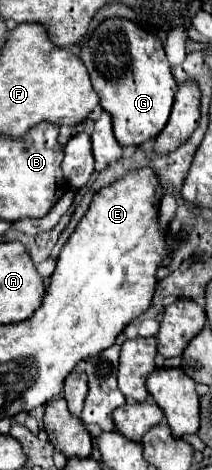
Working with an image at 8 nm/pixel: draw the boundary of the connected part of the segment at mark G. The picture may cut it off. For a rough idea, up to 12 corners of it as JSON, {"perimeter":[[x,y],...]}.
{"perimeter":[[107,19],[83,47],[121,147],[163,131],[177,83],[157,37]]}

